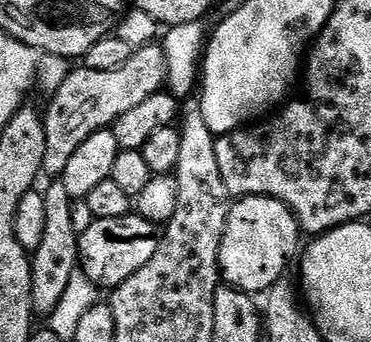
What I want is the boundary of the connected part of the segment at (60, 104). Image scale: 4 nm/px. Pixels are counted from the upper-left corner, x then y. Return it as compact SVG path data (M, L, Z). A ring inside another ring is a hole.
M151 44L149 46L137 47L134 55L129 58L124 65L116 68L112 72L92 72L85 68L71 69L65 80L58 85L57 90L49 95L50 103L44 109L44 164L42 165L42 174L54 174L50 176L60 176L64 168L68 168L68 160L72 160L72 152L88 140L96 132L113 127L114 122L124 112L129 112L136 108L142 101L148 100L148 96L159 93L167 85L168 71L166 69L166 51L161 45Z

